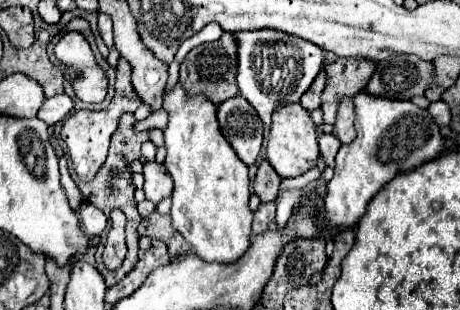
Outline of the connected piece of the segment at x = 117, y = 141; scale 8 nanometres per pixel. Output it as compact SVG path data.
M123 115L123 117L119 119L117 131L115 131L113 137L111 137L109 157L107 157L105 165L99 169L97 177L93 177L93 179L87 181L87 183L75 181L77 187L79 187L79 191L81 191L81 195L83 195L83 201L93 203L93 205L95 205L97 209L101 209L107 217L109 217L109 213L111 213L113 209L121 209L121 211L125 213L125 217L127 217L127 223L129 223L129 245L127 245L127 255L125 255L123 265L121 265L117 271L109 271L109 269L103 265L101 255L99 255L99 249L97 249L97 269L99 269L99 273L103 275L107 287L117 285L117 283L137 265L137 241L139 241L137 225L139 225L139 221L141 221L141 215L137 213L137 201L135 201L135 197L133 197L135 187L133 187L133 183L131 183L131 173L129 173L127 165L129 165L131 161L135 161L135 159L141 157L141 143L147 141L149 137L147 137L145 131L143 131L143 133L133 133L133 125L135 125L133 115Z

